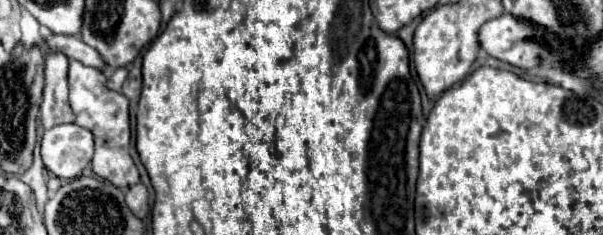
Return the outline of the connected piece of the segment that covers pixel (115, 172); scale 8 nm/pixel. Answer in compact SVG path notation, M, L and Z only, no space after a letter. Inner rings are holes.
M70 59L68 69L68 87L70 87L70 105L74 111L74 123L90 129L94 135L94 157L92 157L92 171L110 181L112 185L126 191L130 185L140 181L138 169L128 153L130 147L130 113L128 113L128 101L122 97L122 93L116 93L106 87L106 75L82 65L80 61Z

